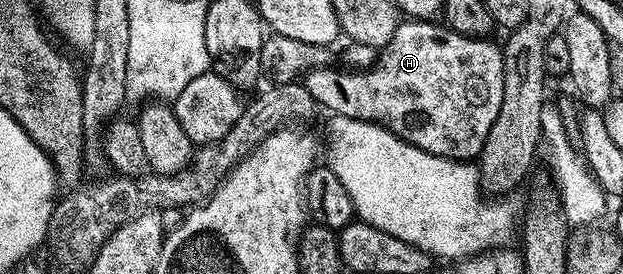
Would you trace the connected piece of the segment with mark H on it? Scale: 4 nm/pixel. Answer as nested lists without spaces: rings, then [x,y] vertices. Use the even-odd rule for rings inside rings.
[[[398,21],[395,28],[395,40],[390,40],[387,54],[383,60],[377,60],[372,69],[336,74],[333,68],[318,68],[304,75],[303,85],[307,92],[322,107],[329,109],[330,115],[338,114],[348,118],[358,118],[364,122],[384,124],[390,132],[402,138],[412,146],[423,148],[423,152],[431,152],[435,156],[451,158],[455,162],[473,160],[480,155],[483,144],[487,140],[487,132],[491,132],[491,124],[495,124],[495,116],[499,116],[499,108],[503,108],[503,60],[502,47],[497,46],[488,37],[468,38],[456,34],[444,24],[436,21]]]

